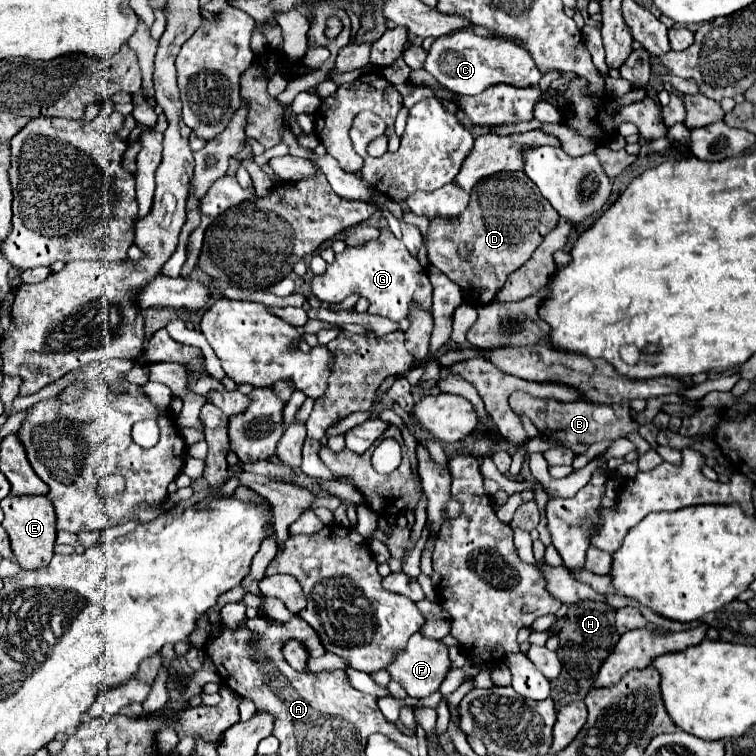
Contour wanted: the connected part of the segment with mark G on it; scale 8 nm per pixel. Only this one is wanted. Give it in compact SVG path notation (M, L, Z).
M382 228L378 238L362 246L346 246L346 250L336 254L334 262L326 266L324 274L312 278L310 286L312 294L328 304L340 304L346 296L360 294L370 300L370 314L386 316L396 322L408 316L412 304L426 310L430 310L432 304L432 286L426 268L412 258L408 248L390 232L390 228Z

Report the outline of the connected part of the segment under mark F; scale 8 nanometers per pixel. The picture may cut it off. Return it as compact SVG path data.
M420 632L414 634L408 640L408 646L404 652L400 652L396 656L396 660L386 668L388 674L392 676L392 680L400 682L404 686L404 690L408 692L408 696L412 698L426 698L432 692L436 692L442 684L442 680L446 678L448 670L450 670L450 656L448 656L448 648L440 642L440 640L432 640L422 636Z

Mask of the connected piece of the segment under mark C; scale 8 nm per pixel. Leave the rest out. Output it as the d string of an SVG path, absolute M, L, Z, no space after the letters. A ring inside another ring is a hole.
M472 30L454 32L448 36L436 38L428 50L428 56L422 68L428 74L432 74L444 88L454 90L460 96L480 94L482 90L494 84L510 84L510 86L524 88L540 80L540 70L524 48L504 38L482 38Z

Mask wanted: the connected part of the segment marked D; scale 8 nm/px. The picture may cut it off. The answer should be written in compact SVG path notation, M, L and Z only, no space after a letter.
M524 172L492 174L478 182L472 190L468 208L456 218L432 218L426 232L426 252L432 266L442 270L450 280L462 288L464 302L478 308L494 300L496 292L504 286L506 278L516 272L524 262L530 260L534 250L542 244L544 234L548 234L558 224L558 212L538 194L538 188Z

